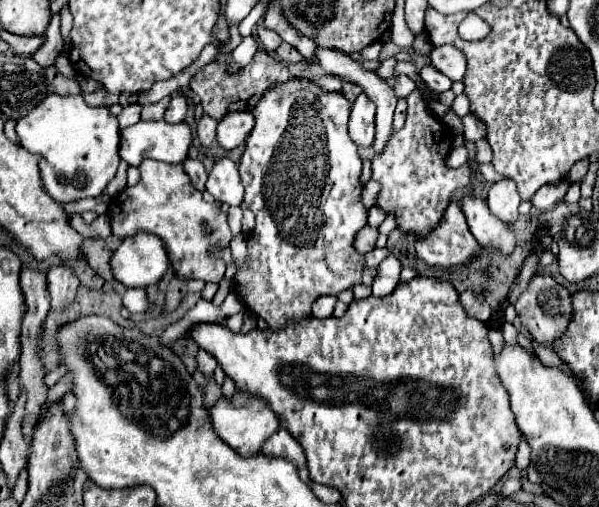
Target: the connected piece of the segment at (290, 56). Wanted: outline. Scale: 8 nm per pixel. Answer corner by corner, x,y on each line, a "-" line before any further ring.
282,42
274,52
276,52
276,56
278,56
282,62
286,62
286,64
300,62
300,54
296,52
296,48
292,48
292,46
286,44
286,42

